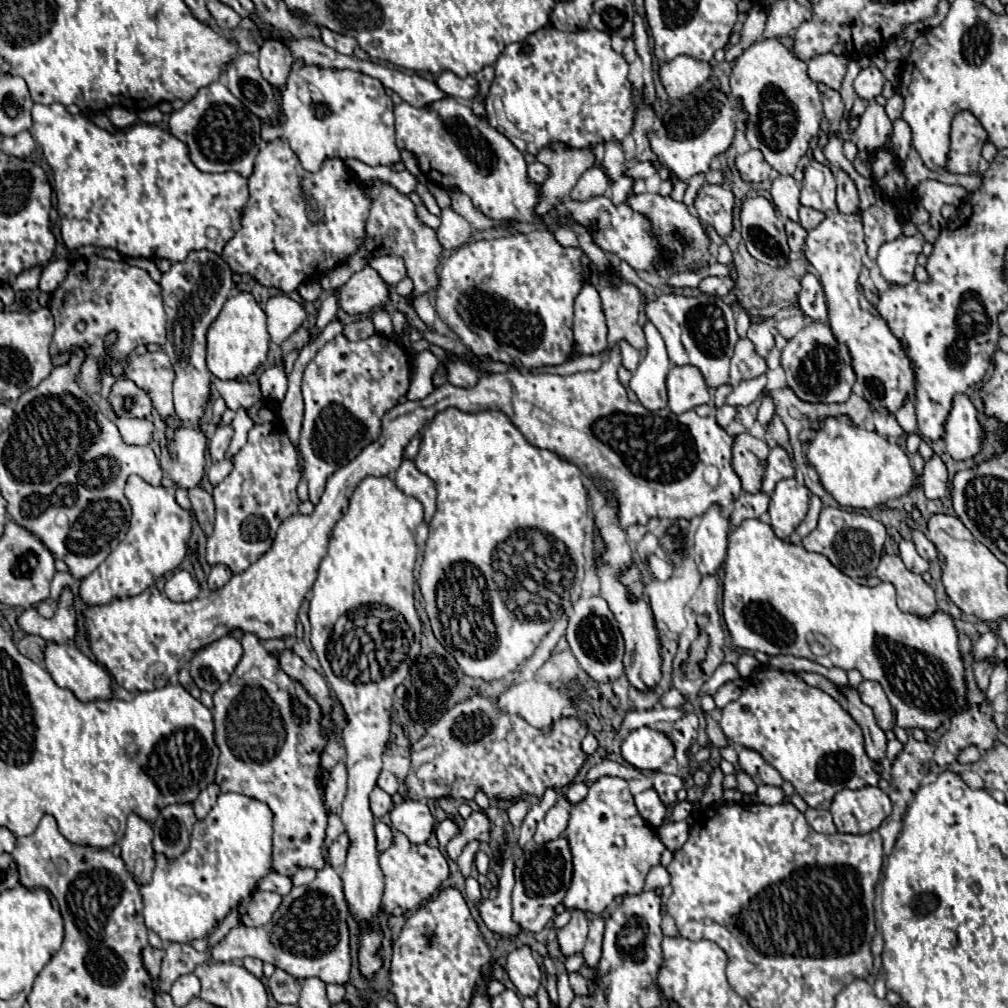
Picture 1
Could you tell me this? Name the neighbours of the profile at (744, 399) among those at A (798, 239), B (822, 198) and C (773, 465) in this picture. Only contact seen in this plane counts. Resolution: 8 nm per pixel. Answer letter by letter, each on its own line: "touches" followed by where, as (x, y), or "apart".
A: apart
B: apart
C: apart

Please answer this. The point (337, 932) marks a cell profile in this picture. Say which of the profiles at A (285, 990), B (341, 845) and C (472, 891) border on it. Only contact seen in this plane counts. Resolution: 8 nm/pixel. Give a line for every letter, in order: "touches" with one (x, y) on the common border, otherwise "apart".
A: touches (289, 973)
B: touches (330, 862)
C: apart

